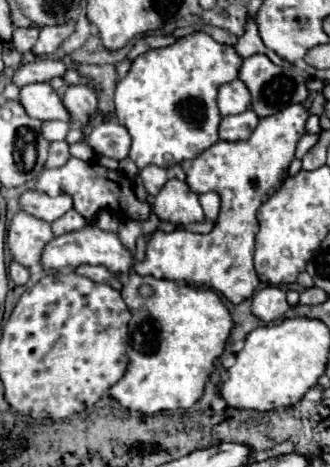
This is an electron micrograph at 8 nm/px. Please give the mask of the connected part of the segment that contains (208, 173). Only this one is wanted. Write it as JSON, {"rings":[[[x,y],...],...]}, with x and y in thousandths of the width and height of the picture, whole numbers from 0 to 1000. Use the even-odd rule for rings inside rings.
{"rings":[[[915,223],[873,227],[818,253],[794,253],[752,300],[667,300],[618,321],[600,338],[552,343],[545,355],[564,368],[564,390],[582,407],[600,407],[600,415],[661,411],[673,420],[661,475],[630,501],[582,501],[564,493],[527,493],[503,501],[473,493],[448,514],[442,557],[418,561],[406,578],[467,595],[642,617],[703,651],[727,651],[758,638],[788,608],[764,561],[770,510],[782,501],[776,454],[867,385],[873,355],[891,343],[897,308],[927,283],[921,266],[933,248],[939,244]]]}

